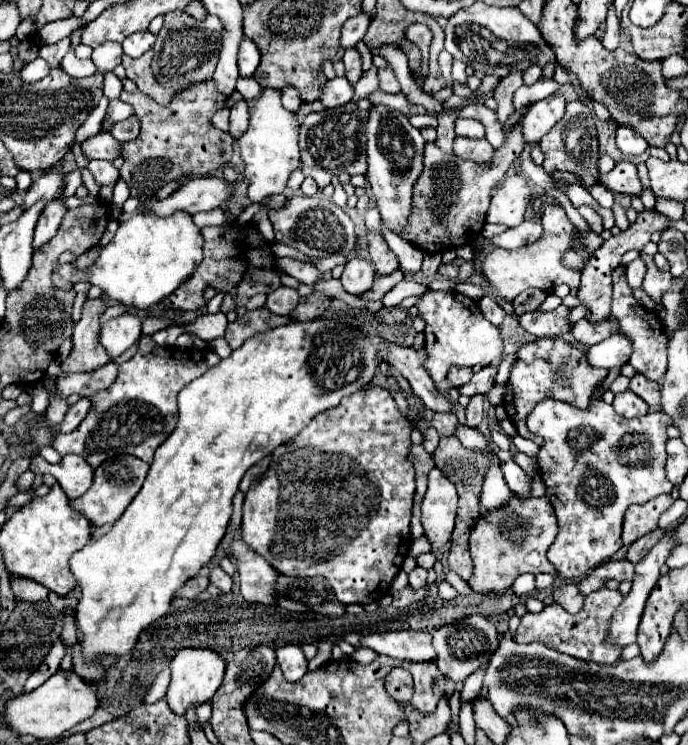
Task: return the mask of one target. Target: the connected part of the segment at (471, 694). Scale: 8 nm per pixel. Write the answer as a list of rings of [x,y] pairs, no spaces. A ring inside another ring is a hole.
[[[485,663],[485,665],[479,665],[477,669],[475,669],[475,673],[463,683],[463,689],[461,689],[461,697],[467,701],[467,703],[471,703],[477,695],[479,695],[479,691],[481,691],[481,685],[483,685],[483,673],[485,673],[485,669],[487,669],[487,665],[489,663]]]

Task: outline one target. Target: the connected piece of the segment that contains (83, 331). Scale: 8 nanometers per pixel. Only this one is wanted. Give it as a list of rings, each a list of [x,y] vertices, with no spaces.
[[[87,299],[81,309],[81,321],[73,331],[73,349],[71,355],[61,363],[63,373],[71,371],[93,371],[109,363],[105,347],[99,343],[99,319],[107,309],[107,301]]]

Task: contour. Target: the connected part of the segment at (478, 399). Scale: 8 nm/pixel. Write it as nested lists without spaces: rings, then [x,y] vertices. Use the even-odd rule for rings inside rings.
[[[473,395],[466,407],[466,425],[477,427],[483,420],[483,401],[485,395]]]

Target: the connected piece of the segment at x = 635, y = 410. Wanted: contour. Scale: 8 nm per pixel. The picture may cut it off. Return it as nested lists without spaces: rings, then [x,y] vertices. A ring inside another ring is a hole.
[[[623,391],[623,393],[617,393],[615,395],[615,401],[613,401],[613,409],[627,417],[627,419],[633,419],[633,417],[641,417],[649,411],[649,405],[641,399],[641,397],[635,397],[635,393],[631,391]]]

